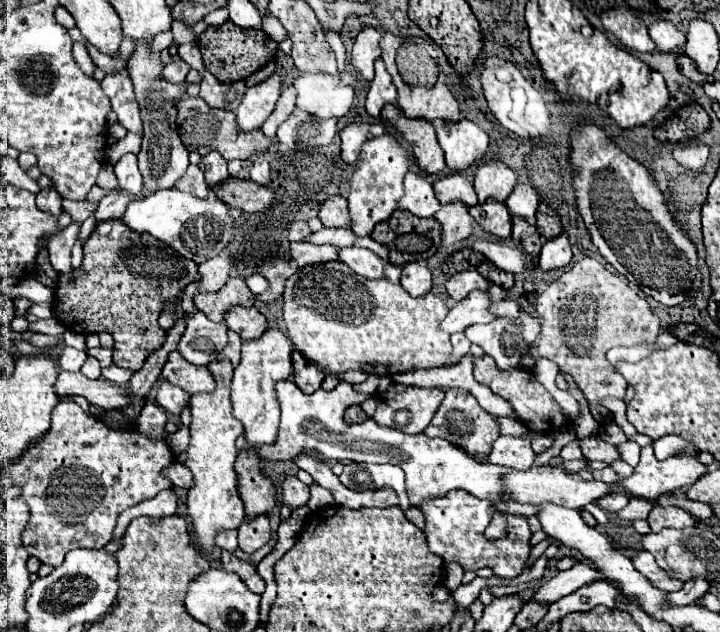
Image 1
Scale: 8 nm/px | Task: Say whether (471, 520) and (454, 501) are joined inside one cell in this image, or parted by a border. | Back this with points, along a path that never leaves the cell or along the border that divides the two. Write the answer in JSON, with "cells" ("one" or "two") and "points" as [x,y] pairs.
{"cells":"one","points":[[460,518]]}

